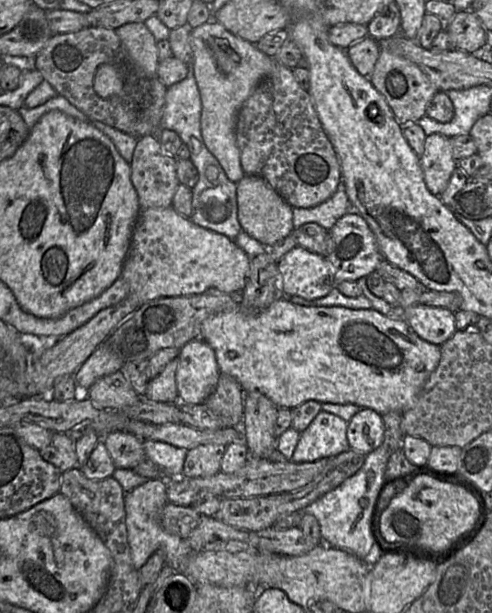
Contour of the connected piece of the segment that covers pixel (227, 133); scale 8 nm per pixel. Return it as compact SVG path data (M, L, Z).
M212 19L191 29L191 46L193 72L202 104L201 134L206 147L219 161L228 179L236 184L245 175L236 141L237 114L260 81L272 71L275 58Z

